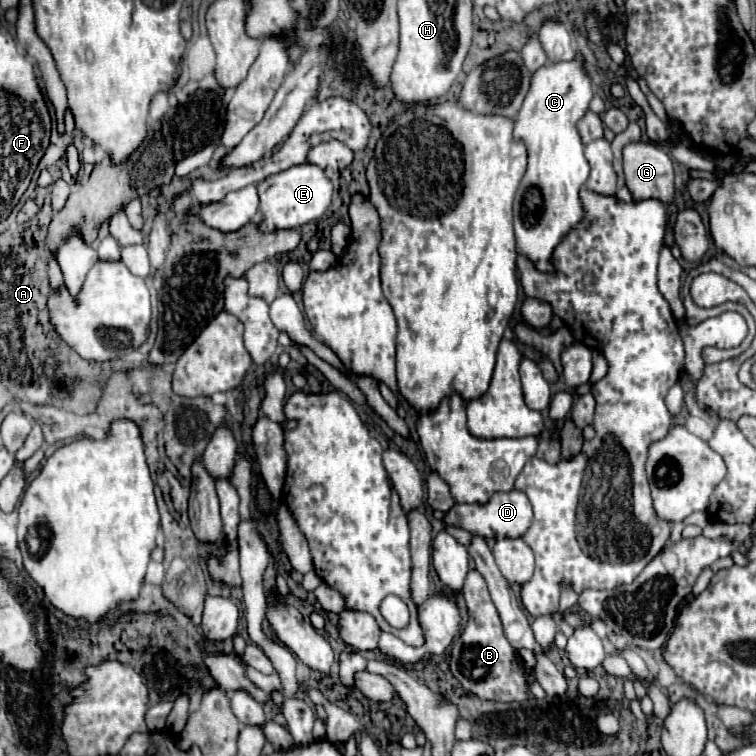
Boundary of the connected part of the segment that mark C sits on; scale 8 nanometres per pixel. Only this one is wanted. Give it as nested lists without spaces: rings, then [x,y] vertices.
[[[580,60],[542,66],[540,70],[536,70],[532,74],[530,90],[526,94],[526,100],[520,108],[516,124],[514,124],[514,138],[522,140],[528,148],[528,170],[520,182],[520,190],[516,192],[516,198],[514,198],[516,250],[518,250],[518,254],[526,256],[540,272],[554,272],[552,254],[554,254],[556,246],[586,216],[578,192],[584,186],[584,182],[588,180],[590,166],[584,158],[584,144],[578,136],[576,122],[588,112],[588,104],[590,104],[592,96],[594,96],[592,80]]]

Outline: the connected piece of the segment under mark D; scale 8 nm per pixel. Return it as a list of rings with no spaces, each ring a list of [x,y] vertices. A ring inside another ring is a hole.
[[[510,490],[510,492],[496,492],[486,504],[454,504],[446,516],[444,516],[446,526],[456,526],[464,528],[474,536],[480,538],[520,538],[532,524],[532,508],[528,502],[528,496],[520,490]]]

